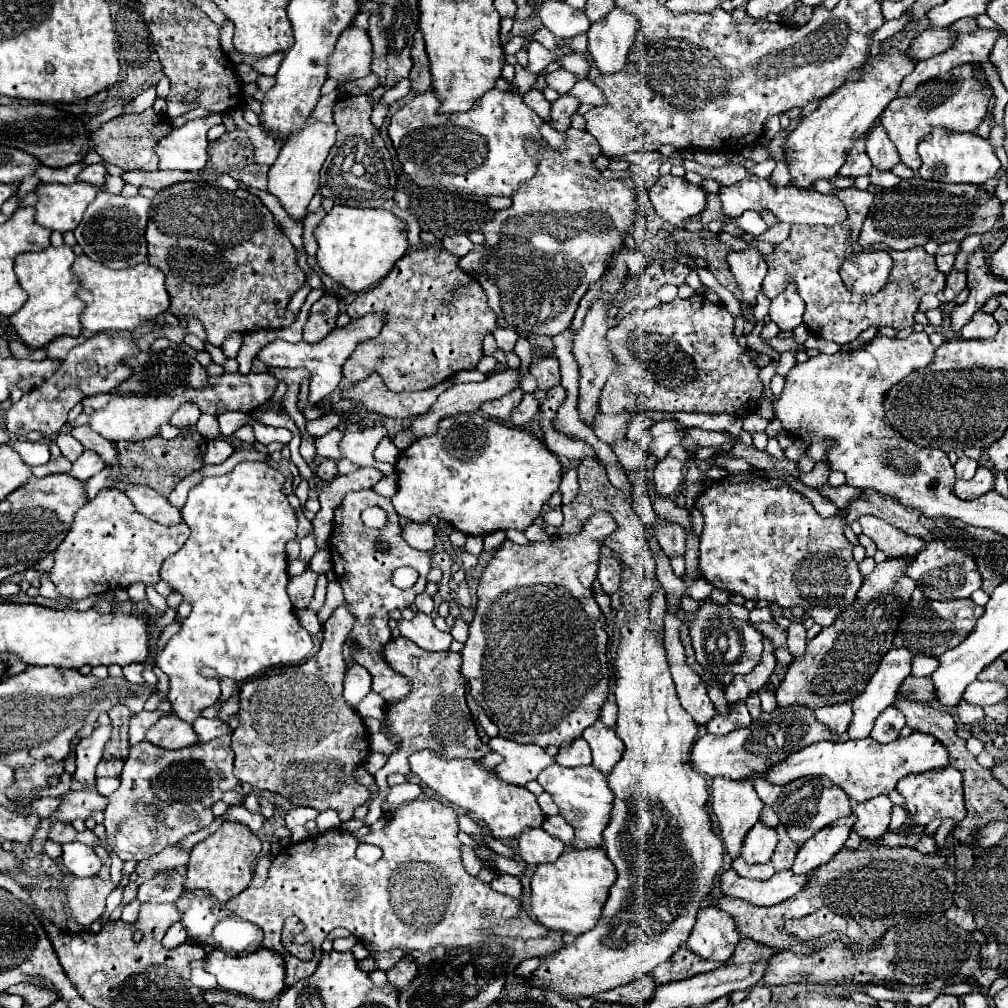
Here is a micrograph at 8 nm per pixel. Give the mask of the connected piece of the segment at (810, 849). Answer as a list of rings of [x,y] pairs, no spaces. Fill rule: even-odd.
[[[849,815],[847,819],[835,823],[835,827],[827,827],[827,831],[819,831],[819,835],[813,835],[807,843],[799,847],[791,871],[795,875],[807,875],[817,867],[825,865],[843,847],[847,839],[847,831],[851,831],[853,825],[855,825],[855,817]]]

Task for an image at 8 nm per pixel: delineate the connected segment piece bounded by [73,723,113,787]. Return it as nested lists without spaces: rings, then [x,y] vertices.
[[[113,723],[109,725],[99,725],[91,737],[83,739],[75,753],[77,753],[77,769],[75,769],[75,779],[79,783],[83,783],[85,787],[95,783],[95,767],[99,765],[101,757],[103,757],[103,749],[107,745],[107,741],[111,739],[111,731],[113,731]]]

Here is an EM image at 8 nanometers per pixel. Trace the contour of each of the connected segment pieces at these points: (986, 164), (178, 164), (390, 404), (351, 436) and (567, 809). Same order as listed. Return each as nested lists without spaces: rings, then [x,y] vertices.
[[[943,129],[933,131],[919,143],[919,155],[923,165],[919,175],[923,179],[943,181],[943,183],[975,183],[983,185],[985,181],[993,179],[995,173],[1001,169],[1001,161],[997,159],[993,147],[987,139],[979,137],[977,133],[947,133]]]
[[[209,115],[207,119],[189,121],[187,125],[173,129],[159,141],[155,149],[161,169],[177,171],[201,171],[207,163],[207,131],[221,123],[221,115]]]
[[[369,375],[367,379],[357,381],[349,389],[345,389],[343,395],[357,405],[365,405],[367,411],[373,411],[391,419],[407,419],[407,417],[419,417],[427,413],[447,387],[449,387],[449,381],[417,393],[393,393],[379,379],[379,375]]]
[[[373,427],[365,431],[345,431],[339,441],[339,451],[343,453],[345,459],[349,459],[359,467],[375,467],[384,476],[389,476],[395,472],[395,466],[373,459],[373,451],[385,435],[387,435],[385,427]]]
[[[557,763],[549,765],[539,773],[536,781],[539,785],[551,793],[555,803],[561,809],[561,817],[567,819],[567,823],[575,829],[575,843],[573,847],[577,849],[597,849],[603,845],[603,829],[609,823],[609,813],[613,807],[613,791],[607,785],[605,775],[599,775],[593,765],[589,767],[575,767],[567,769]]]

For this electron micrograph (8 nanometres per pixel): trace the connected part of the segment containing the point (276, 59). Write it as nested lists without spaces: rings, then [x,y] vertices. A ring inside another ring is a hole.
[[[273,53],[273,55],[261,57],[259,61],[255,61],[255,63],[253,63],[253,69],[255,69],[257,73],[263,73],[263,75],[275,75],[281,61],[283,61],[283,53]]]

